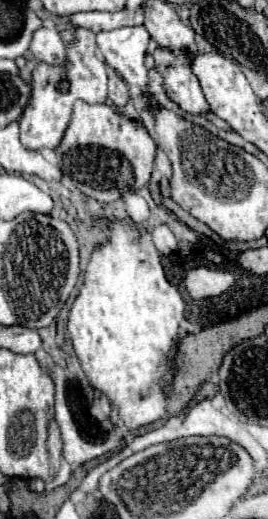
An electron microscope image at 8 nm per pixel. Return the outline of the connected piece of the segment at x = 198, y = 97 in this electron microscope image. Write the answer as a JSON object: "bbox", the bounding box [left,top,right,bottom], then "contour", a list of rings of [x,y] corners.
{"bbox":[152,46,210,116],"contour":[[[158,46],[152,56],[156,60],[156,70],[164,78],[164,88],[168,98],[176,102],[184,112],[190,112],[196,116],[208,114],[210,106],[190,66],[192,52],[190,50],[174,52],[174,50]]]}

